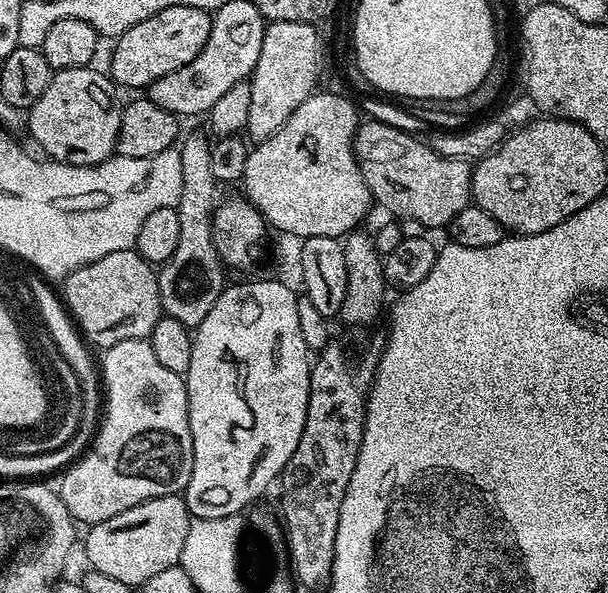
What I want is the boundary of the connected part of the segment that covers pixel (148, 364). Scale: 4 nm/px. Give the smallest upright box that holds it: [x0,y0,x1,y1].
[59,339,193,526]

